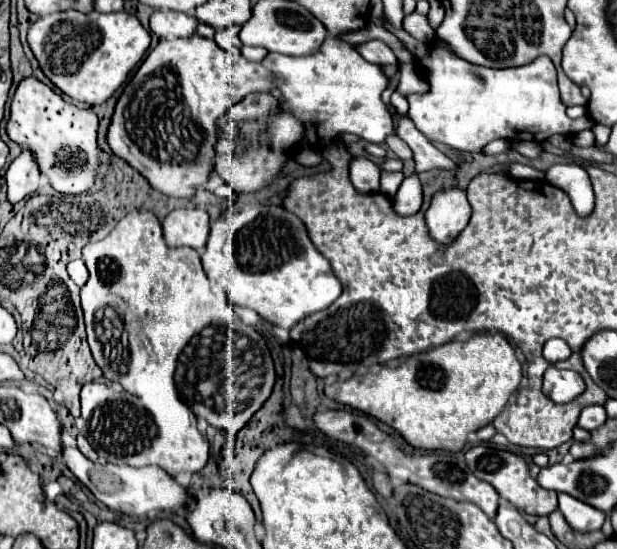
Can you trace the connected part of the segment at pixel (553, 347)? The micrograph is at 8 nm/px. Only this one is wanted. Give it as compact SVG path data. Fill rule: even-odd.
M559 338L548 340L543 346L543 356L550 363L567 359L571 354L568 344Z

